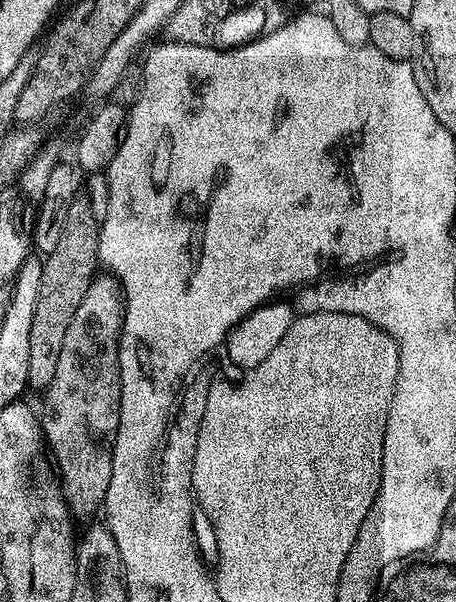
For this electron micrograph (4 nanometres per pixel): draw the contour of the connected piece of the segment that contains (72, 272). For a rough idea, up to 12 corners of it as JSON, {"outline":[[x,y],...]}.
{"outline":[[68,204],[45,255],[28,340],[31,387],[49,386],[68,324],[100,270],[100,214]]}

